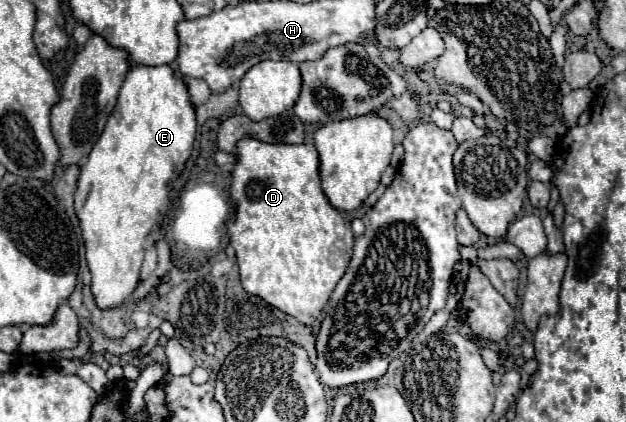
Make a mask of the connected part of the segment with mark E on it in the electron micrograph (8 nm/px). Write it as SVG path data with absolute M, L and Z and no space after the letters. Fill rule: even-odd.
M131 66L125 84L119 92L113 114L109 116L103 134L93 146L75 192L75 214L79 218L81 234L85 240L85 258L91 272L91 292L95 306L111 310L121 306L129 294L137 288L139 268L143 254L149 248L147 240L153 240L159 232L161 220L169 206L169 180L181 172L187 158L191 156L195 142L195 108L191 104L187 86L175 78L169 66Z

